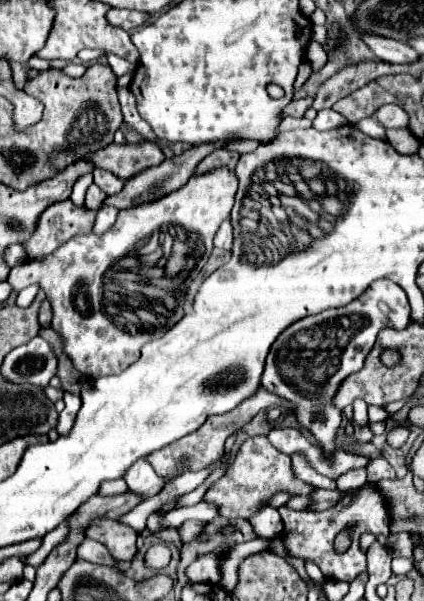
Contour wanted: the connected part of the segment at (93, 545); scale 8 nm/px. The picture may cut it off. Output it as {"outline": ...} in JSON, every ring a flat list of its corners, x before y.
{"outline":[[88,538,78,546,78,556,84,560,90,560,94,564,108,564,108,566,118,568,118,560,112,558,112,554,106,550,106,546,100,542,88,540]]}

